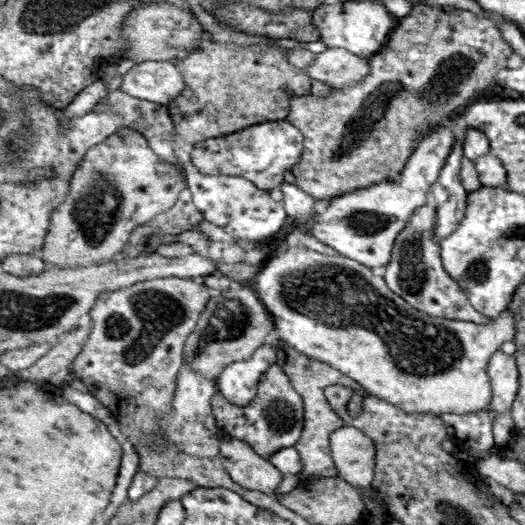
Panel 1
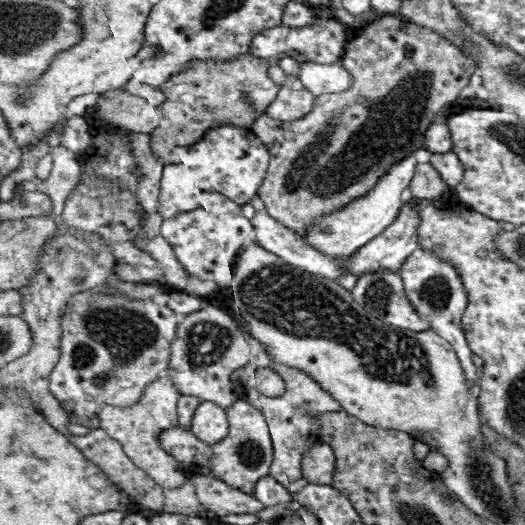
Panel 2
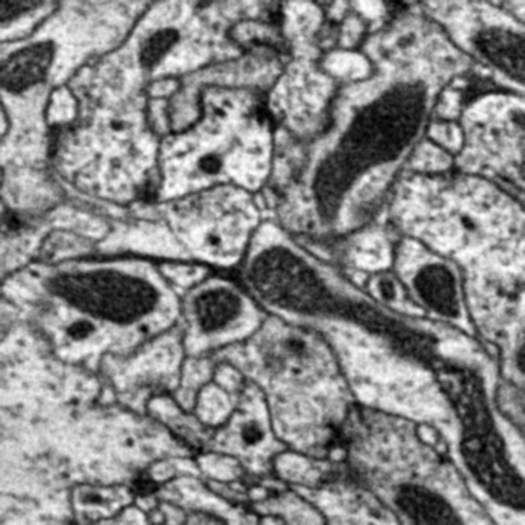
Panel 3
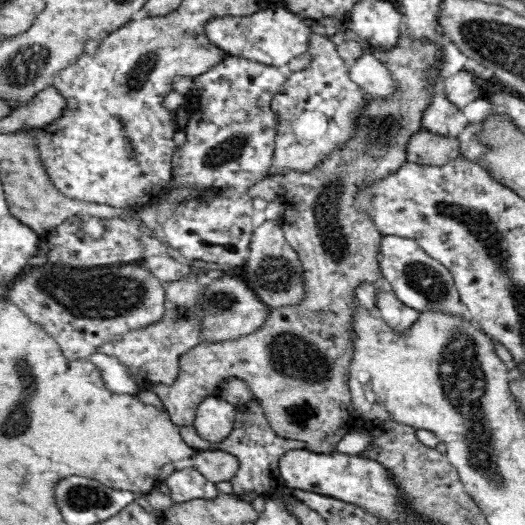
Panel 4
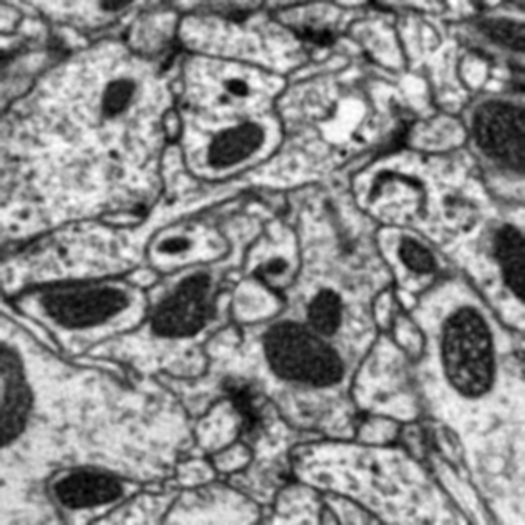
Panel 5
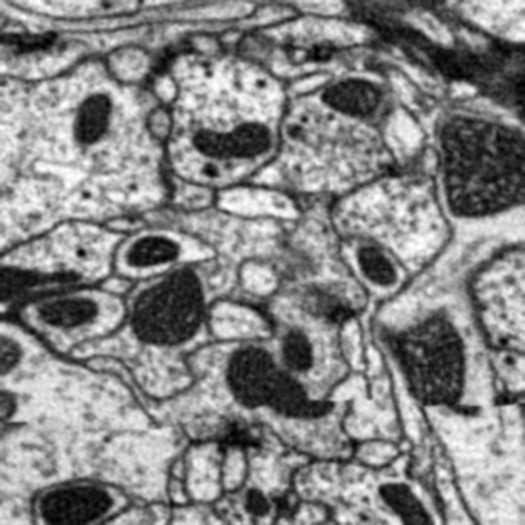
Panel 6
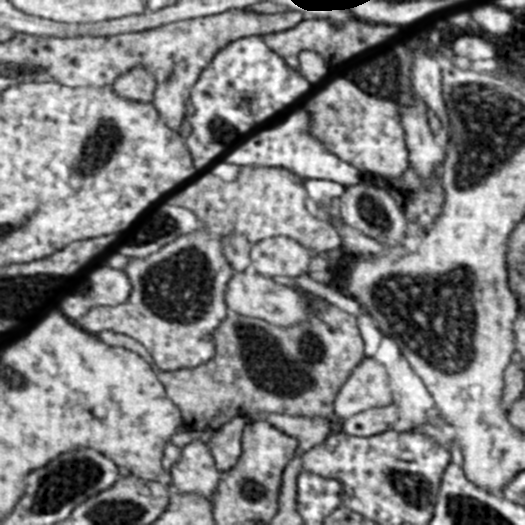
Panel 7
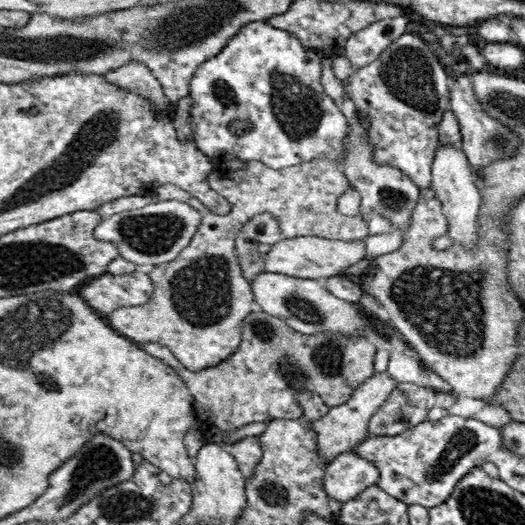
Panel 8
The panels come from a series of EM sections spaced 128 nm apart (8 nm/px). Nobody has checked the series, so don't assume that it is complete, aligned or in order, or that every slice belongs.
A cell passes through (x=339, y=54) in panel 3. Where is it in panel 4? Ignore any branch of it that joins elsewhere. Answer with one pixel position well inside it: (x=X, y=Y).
(x=368, y=70)

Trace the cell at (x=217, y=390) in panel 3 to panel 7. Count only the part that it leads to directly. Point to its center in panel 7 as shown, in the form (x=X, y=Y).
(x=197, y=473)

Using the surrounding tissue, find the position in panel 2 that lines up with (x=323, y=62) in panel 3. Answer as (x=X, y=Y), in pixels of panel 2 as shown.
(x=318, y=78)

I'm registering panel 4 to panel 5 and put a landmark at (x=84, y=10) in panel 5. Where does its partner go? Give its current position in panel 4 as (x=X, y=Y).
(x=92, y=3)

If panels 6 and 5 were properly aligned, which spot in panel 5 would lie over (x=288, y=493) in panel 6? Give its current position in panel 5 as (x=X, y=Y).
(x=297, y=471)

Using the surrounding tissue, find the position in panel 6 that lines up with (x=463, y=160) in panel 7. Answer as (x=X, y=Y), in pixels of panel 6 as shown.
(x=453, y=190)

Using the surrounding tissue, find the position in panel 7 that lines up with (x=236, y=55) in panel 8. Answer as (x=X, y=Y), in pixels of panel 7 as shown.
(x=227, y=80)

